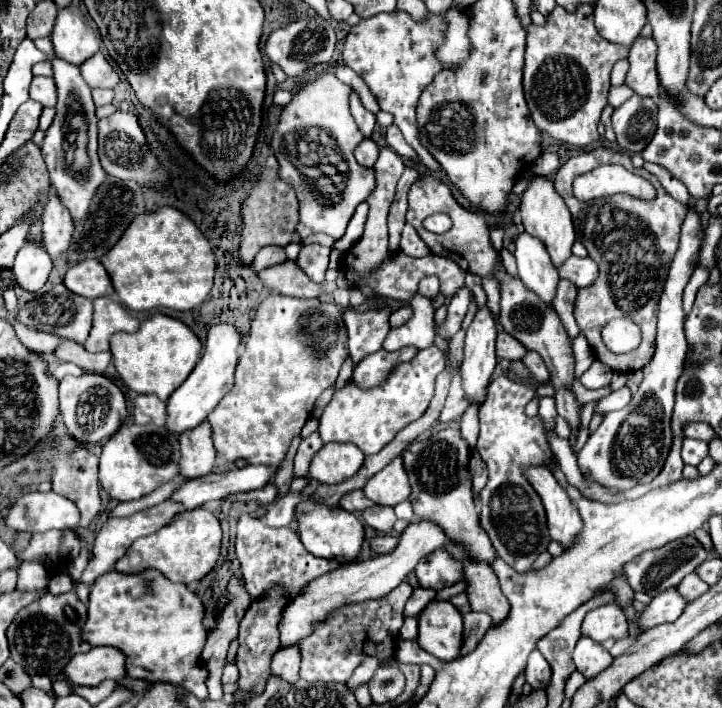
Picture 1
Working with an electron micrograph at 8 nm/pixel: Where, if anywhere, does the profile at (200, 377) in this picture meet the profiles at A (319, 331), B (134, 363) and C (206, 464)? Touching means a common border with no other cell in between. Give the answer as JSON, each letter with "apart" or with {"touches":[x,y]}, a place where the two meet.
{"A":{"touches":[232,384]},"B":{"touches":[188,374]},"C":{"touches":[192,428]}}

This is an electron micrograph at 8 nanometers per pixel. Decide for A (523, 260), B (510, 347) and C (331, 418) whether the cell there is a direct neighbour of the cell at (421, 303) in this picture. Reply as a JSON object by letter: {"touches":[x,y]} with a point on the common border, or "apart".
{"A":"apart","B":"apart","C":{"touches":[425,348]}}

